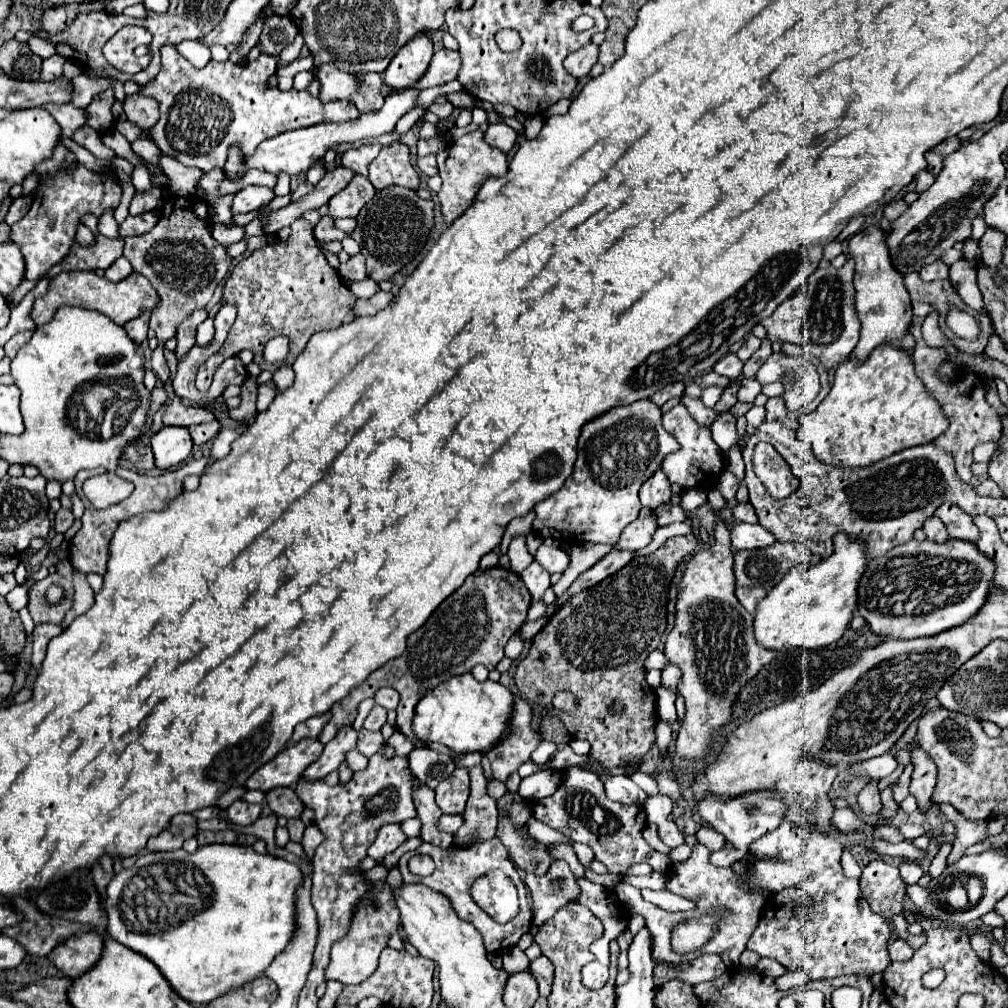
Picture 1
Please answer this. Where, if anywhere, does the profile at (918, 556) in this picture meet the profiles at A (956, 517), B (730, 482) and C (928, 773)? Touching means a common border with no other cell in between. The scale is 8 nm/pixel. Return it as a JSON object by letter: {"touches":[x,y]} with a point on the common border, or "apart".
{"A":{"touches":[964,539]},"B":"apart","C":"apart"}

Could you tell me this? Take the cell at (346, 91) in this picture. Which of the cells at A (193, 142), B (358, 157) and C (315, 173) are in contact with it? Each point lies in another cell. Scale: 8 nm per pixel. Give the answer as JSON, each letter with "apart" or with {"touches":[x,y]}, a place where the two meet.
{"A":{"touches":[335,99]},"B":"apart","C":"apart"}

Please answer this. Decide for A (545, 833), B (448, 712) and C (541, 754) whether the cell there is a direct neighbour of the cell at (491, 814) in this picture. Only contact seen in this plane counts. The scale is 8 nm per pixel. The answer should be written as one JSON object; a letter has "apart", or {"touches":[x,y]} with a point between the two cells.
{"A":"apart","B":{"touches":[468,751]},"C":"apart"}

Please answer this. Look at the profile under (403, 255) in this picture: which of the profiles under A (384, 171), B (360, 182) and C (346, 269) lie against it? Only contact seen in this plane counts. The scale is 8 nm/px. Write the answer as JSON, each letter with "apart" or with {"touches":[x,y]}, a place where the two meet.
{"A":{"touches":[399,185]},"B":{"touches":[366,204]},"C":{"touches":[365,264]}}

